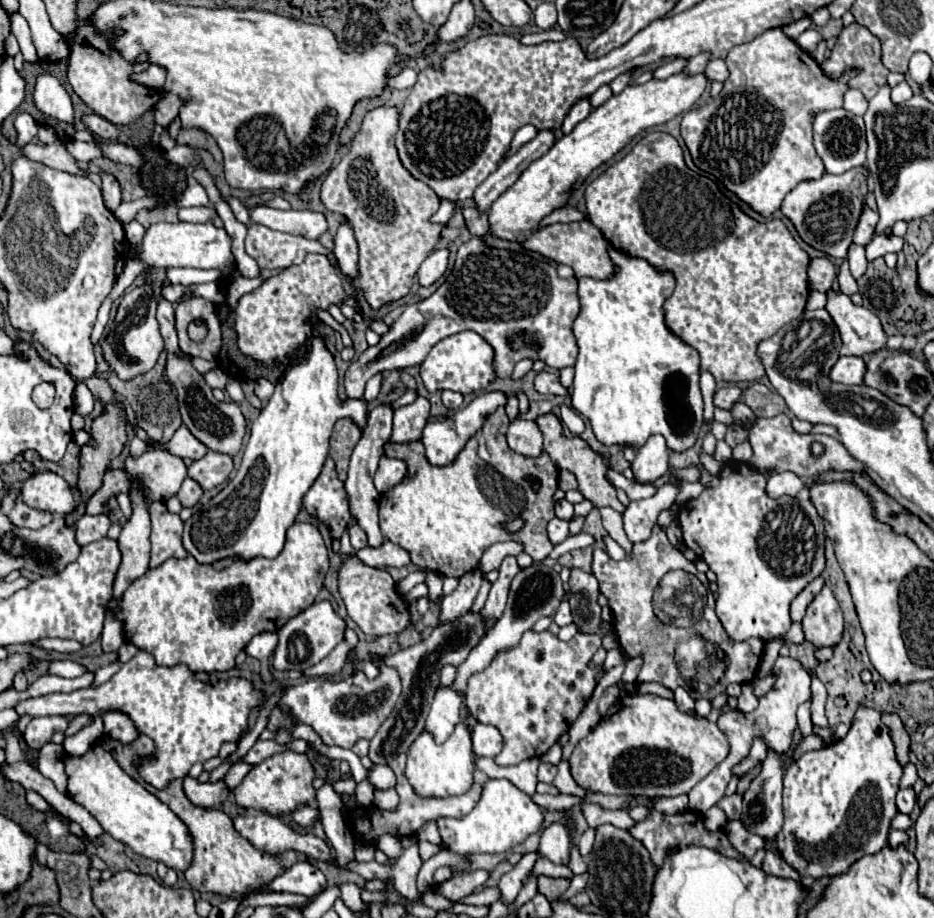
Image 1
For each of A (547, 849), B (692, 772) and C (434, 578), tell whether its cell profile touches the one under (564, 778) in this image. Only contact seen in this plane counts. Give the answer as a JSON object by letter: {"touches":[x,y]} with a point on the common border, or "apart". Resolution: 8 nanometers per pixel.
{"A":"apart","B":{"touches":[574,779]},"C":"apart"}

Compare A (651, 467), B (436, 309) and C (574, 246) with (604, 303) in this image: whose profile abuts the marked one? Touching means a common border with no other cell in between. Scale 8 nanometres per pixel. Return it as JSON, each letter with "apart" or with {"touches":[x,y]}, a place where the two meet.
{"A":{"touches":[654,435]},"B":{"touches":[574,321]},"C":{"touches":[602,279]}}

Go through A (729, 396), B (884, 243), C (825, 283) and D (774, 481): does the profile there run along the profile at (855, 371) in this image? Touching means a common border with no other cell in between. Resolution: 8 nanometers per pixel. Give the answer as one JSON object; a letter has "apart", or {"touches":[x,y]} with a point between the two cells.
{"A":"apart","B":"apart","C":"apart","D":"apart"}

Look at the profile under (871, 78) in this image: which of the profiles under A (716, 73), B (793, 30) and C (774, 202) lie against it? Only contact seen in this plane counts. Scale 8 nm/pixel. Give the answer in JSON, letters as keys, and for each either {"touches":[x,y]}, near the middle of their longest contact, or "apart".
{"A":"apart","B":"apart","C":{"touches":[840,76]}}

